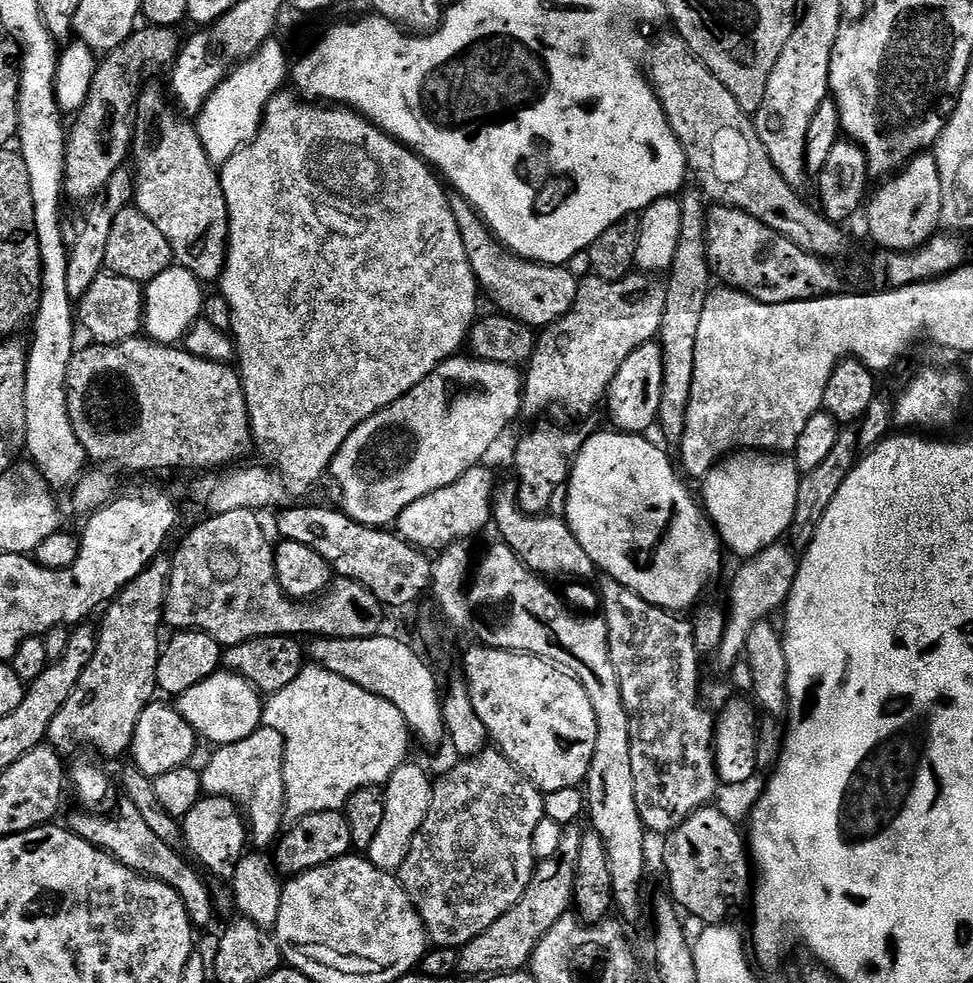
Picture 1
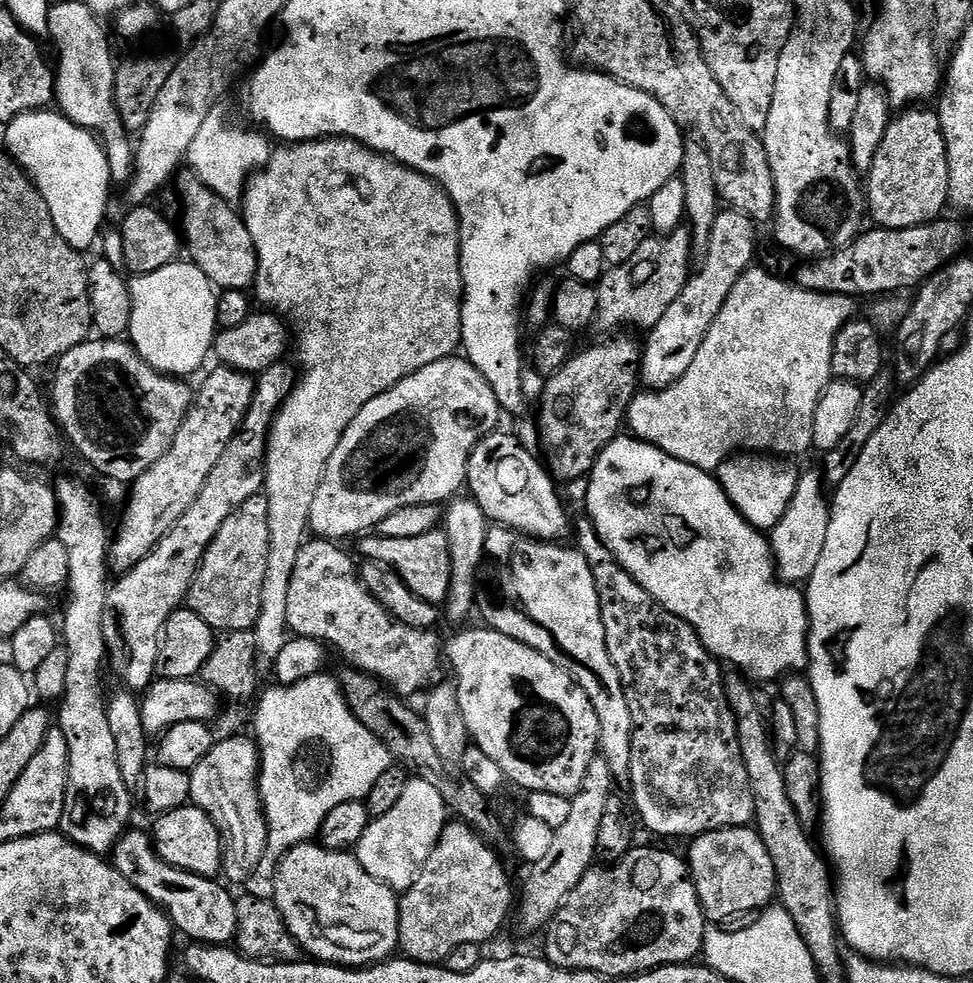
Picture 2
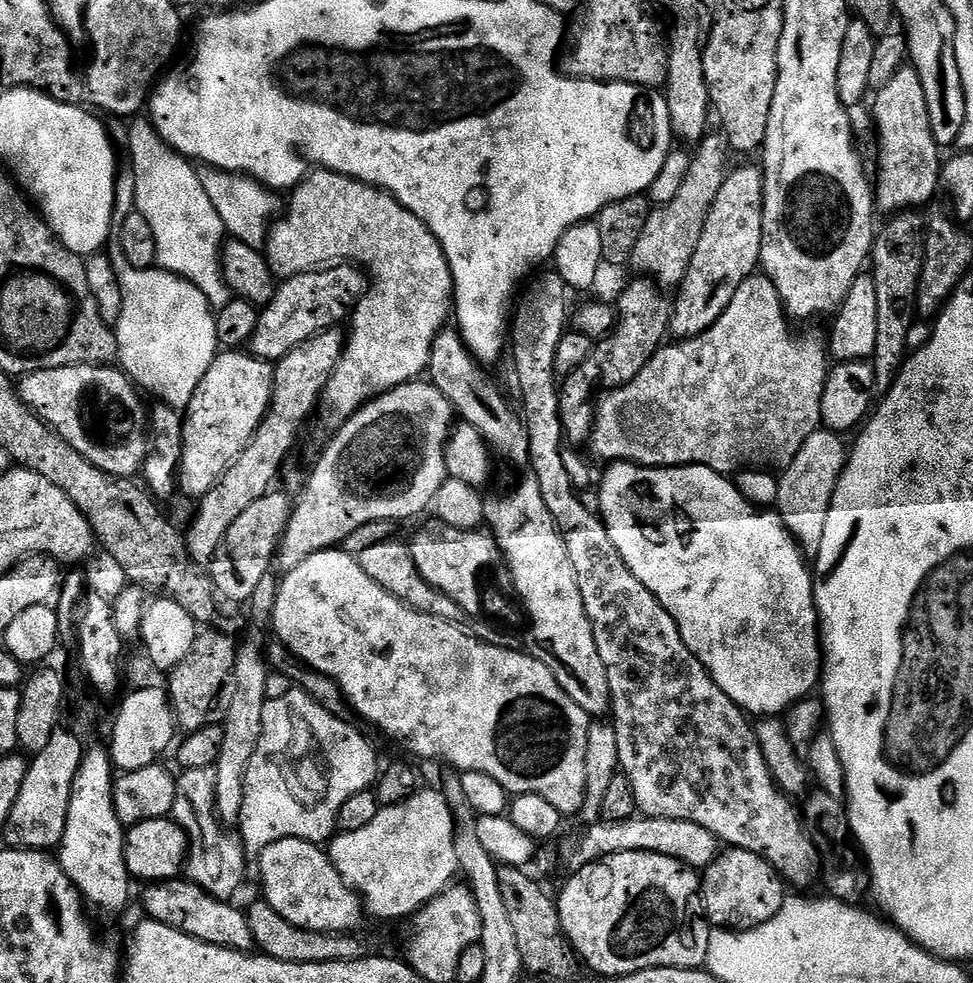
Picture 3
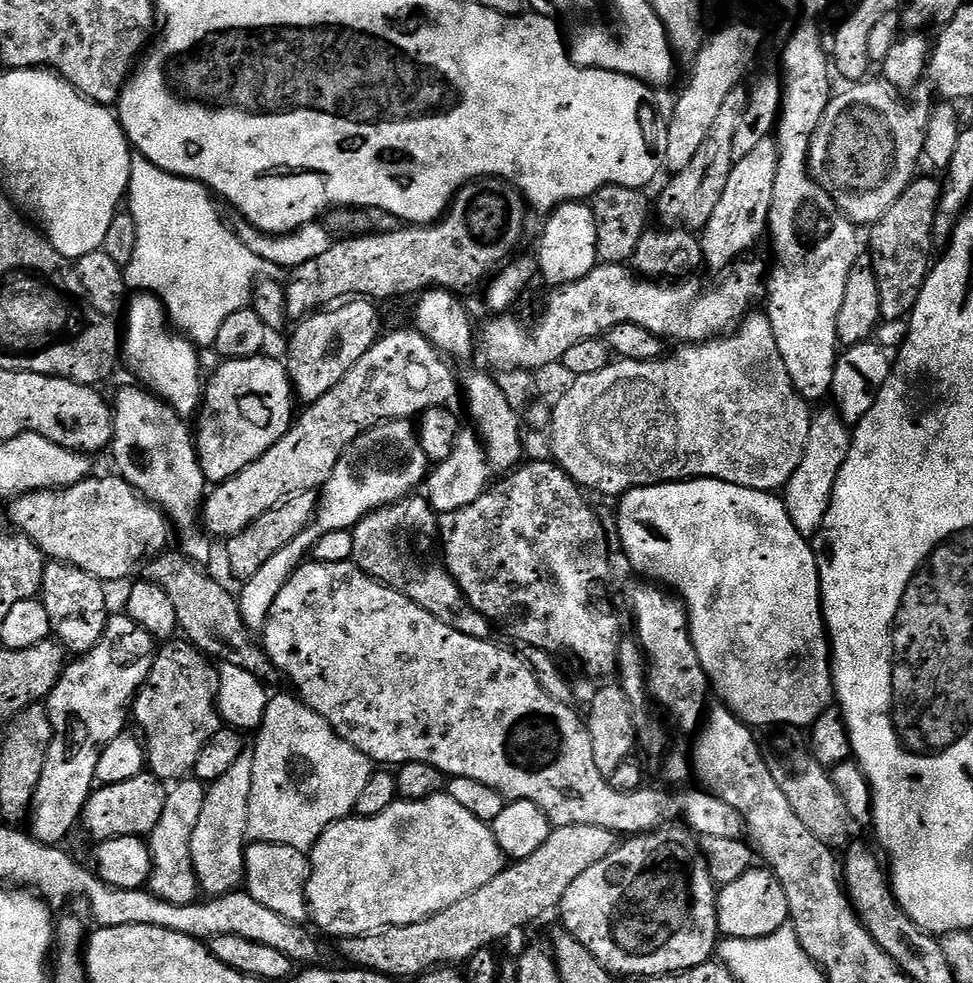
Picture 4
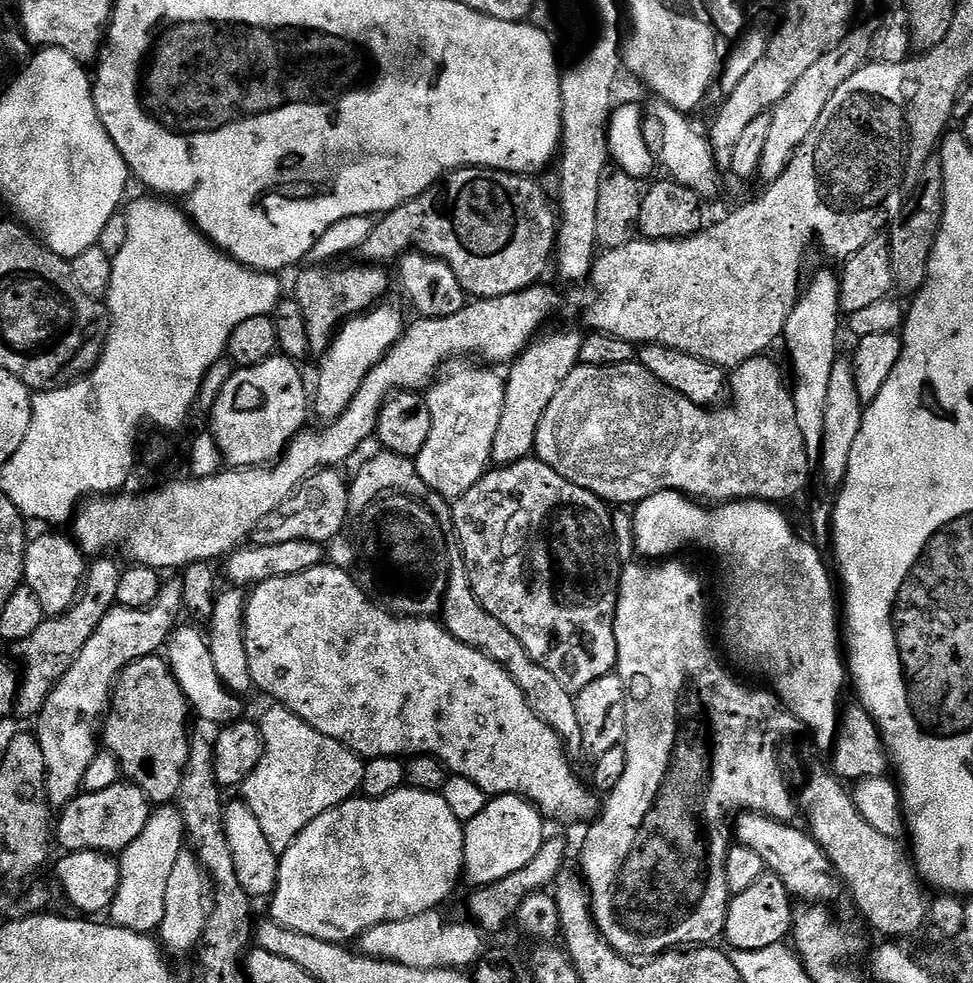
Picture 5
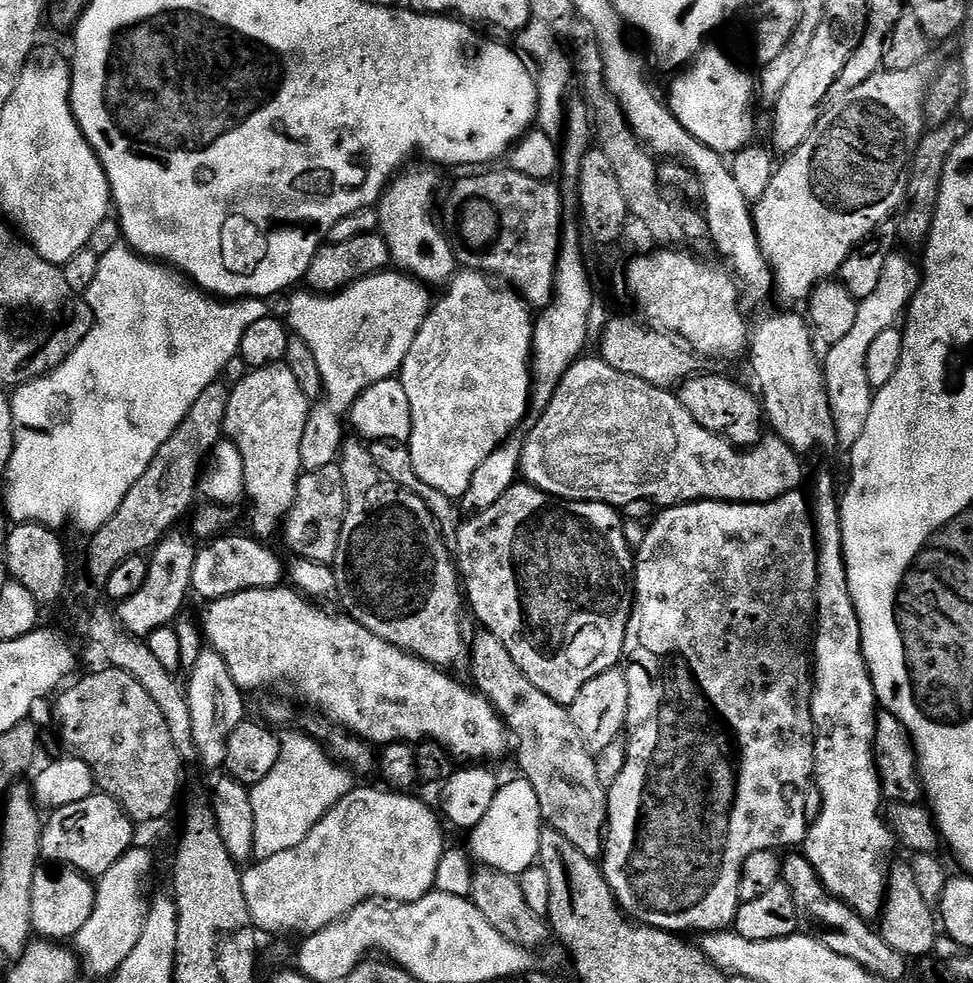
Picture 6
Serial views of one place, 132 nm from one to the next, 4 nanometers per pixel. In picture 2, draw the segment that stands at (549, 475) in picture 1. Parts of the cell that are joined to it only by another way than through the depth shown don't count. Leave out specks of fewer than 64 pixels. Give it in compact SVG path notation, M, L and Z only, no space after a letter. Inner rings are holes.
M616 334L613 340L604 340L601 344L596 344L593 348L588 348L585 352L577 351L572 357L569 358L568 364L562 366L562 370L558 370L554 375L547 377L543 381L544 393L540 396L540 444L544 447L543 459L546 461L546 467L553 477L557 481L563 482L563 480L580 480L583 481L585 477L591 473L592 468L596 465L596 460L600 456L600 451L611 440L615 440L617 436L621 435L622 429L626 424L626 417L628 414L628 408L632 405L632 400L638 394L638 387L641 383L642 377L640 375L640 357L642 355L642 348L639 343L635 344L631 340L631 335L628 334Z

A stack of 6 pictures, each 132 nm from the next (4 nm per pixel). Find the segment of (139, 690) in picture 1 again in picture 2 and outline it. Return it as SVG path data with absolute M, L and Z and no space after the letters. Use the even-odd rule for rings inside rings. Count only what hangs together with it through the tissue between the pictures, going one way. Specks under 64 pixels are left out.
M287 359L255 377L256 389L250 398L250 410L242 418L242 426L230 438L218 466L210 470L206 486L194 498L190 510L174 522L174 526L154 546L154 550L138 566L123 573L120 580L111 585L106 598L106 610L102 618L102 630L106 642L107 663L110 672L121 680L128 690L147 690L157 679L160 642L164 639L164 627L170 618L187 601L188 591L200 569L202 558L214 542L222 522L230 518L250 498L261 495L264 490L264 463L268 457L268 435L284 400L296 385L298 372Z

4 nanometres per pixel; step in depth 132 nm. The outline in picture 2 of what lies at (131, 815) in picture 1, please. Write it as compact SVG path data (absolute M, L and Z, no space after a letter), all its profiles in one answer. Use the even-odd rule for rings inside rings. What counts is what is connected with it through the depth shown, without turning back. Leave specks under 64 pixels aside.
M125 831L110 853L110 862L134 886L163 908L177 933L189 936L200 946L228 946L235 941L238 914L236 900L216 878L190 874L170 866L156 852L155 843L147 831Z

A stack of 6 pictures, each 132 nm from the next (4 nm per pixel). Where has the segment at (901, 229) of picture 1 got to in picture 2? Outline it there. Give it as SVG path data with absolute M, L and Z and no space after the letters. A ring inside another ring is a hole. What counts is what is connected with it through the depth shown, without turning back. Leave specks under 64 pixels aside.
M912 106L907 110L901 111L899 114L893 115L892 121L888 124L886 136L882 138L882 144L878 146L878 152L874 154L874 164L872 169L866 174L866 212L870 217L873 225L882 228L913 228L914 226L922 226L929 224L932 220L941 219L944 207L949 207L948 183L950 182L950 166L947 164L947 146L943 138L943 130L940 125L940 119L935 111L927 112L927 107Z

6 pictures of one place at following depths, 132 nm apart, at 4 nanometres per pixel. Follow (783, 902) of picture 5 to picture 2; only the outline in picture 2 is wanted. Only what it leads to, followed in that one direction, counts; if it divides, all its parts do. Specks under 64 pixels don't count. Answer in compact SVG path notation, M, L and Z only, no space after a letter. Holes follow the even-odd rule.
M755 827L719 828L695 837L686 855L688 873L698 890L704 919L708 922L724 922L731 916L744 916L747 912L759 913L777 899L776 871Z

